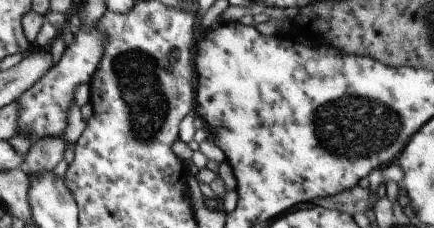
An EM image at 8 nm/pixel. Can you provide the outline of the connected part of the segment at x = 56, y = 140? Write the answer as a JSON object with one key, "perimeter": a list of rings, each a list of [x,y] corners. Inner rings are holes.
{"perimeter":[[[41,137],[39,143],[33,143],[27,152],[27,159],[21,169],[31,178],[41,171],[53,171],[65,155],[67,149],[63,137]]]}

